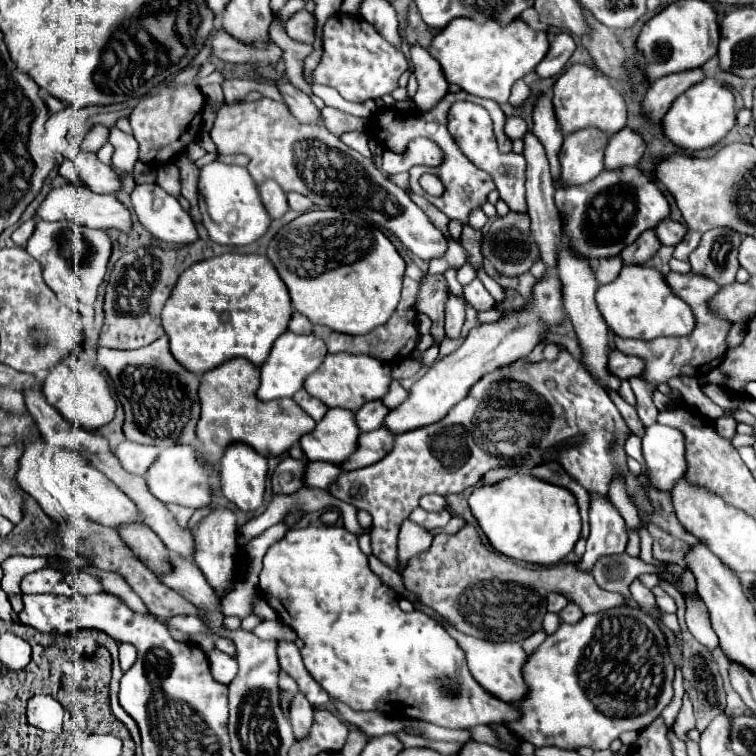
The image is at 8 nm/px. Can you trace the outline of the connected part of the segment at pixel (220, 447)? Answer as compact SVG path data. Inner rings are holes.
M238 357L230 359L202 375L200 383L200 405L202 415L196 427L198 445L196 453L204 461L220 461L228 443L242 441L254 447L264 457L280 457L298 439L316 427L316 421L294 403L294 399L260 401L256 391L260 385L260 369L250 361Z

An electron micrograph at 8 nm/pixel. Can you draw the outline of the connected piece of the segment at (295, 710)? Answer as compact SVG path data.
M296 693L290 705L290 723L294 729L296 739L302 739L302 735L310 733L310 723L312 723L312 705L302 693Z

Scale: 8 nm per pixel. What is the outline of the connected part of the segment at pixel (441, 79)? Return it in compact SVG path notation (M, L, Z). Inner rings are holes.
M412 45L412 67L418 79L418 93L414 97L414 105L420 111L430 111L448 93L446 77L442 75L438 61L434 61L428 49L420 45Z

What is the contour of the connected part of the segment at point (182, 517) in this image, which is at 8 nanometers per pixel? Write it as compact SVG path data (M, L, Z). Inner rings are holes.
M166 505L168 507L168 511L174 515L174 519L176 519L176 523L182 527L182 529L186 529L188 527L188 521L190 521L190 517L192 517L192 509L188 509L188 507L182 507L182 505Z

